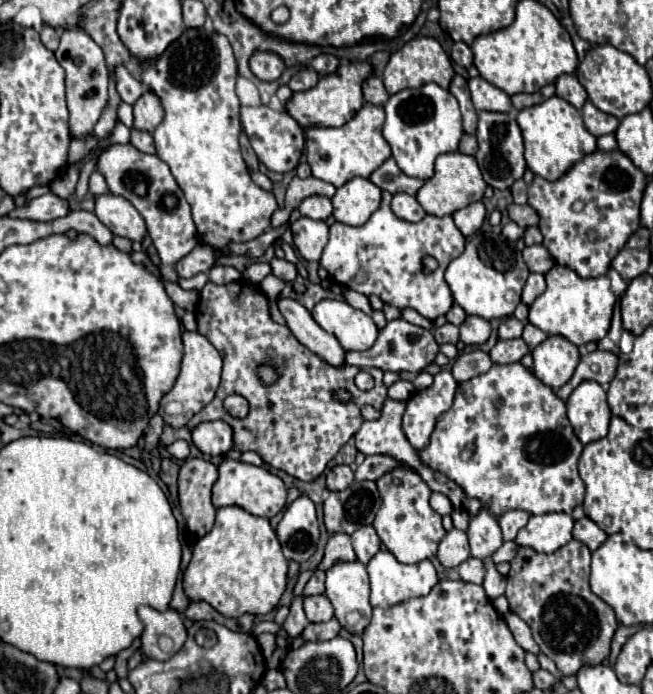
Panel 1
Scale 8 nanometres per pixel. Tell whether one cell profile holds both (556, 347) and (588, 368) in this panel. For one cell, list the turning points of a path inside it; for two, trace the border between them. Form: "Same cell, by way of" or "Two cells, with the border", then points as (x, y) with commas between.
Two cells, with the border (555, 391), (558, 391), (572, 379), (582, 352)

